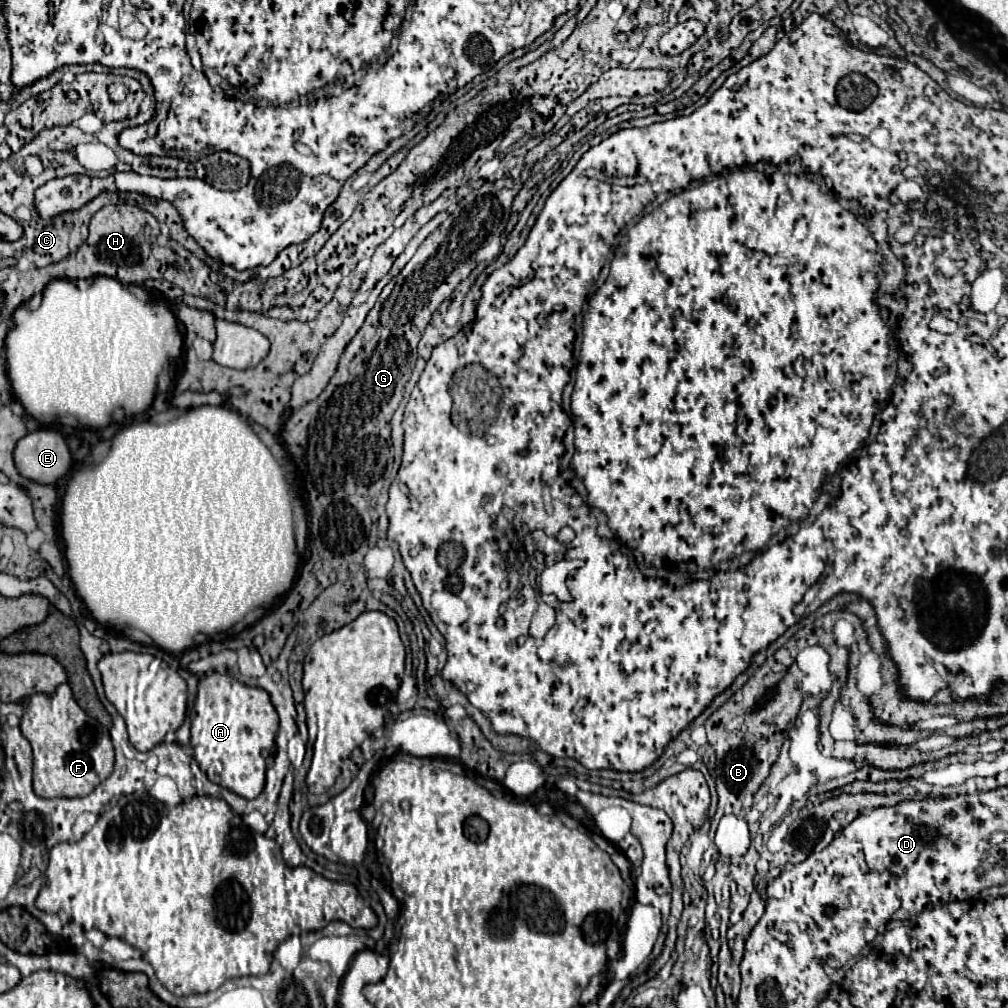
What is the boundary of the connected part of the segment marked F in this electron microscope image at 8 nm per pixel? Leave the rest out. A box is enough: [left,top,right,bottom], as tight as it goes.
[21,684,113,798]

